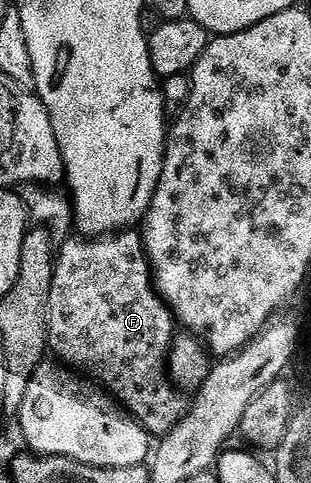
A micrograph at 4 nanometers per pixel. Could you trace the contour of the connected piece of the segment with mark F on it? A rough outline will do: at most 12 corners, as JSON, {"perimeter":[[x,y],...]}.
{"perimeter":[[141,233],[61,243],[59,363],[165,436],[187,395]]}

